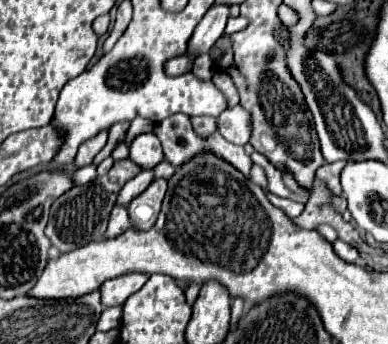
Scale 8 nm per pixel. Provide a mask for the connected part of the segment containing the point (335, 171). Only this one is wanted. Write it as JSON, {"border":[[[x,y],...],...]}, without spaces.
{"border":[[[337,161],[337,163],[325,163],[321,165],[321,169],[317,169],[317,177],[319,181],[323,181],[327,185],[329,191],[333,193],[341,193],[341,185],[339,185],[339,173],[345,167],[345,161]]]}

